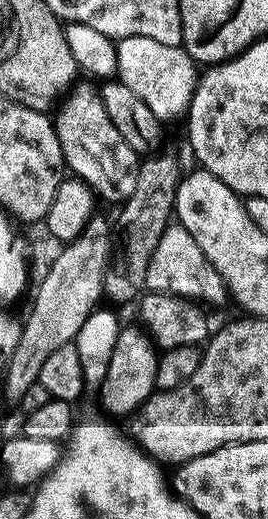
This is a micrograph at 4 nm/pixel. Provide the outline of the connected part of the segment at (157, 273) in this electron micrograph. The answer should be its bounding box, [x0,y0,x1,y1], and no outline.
[145,225,228,304]

